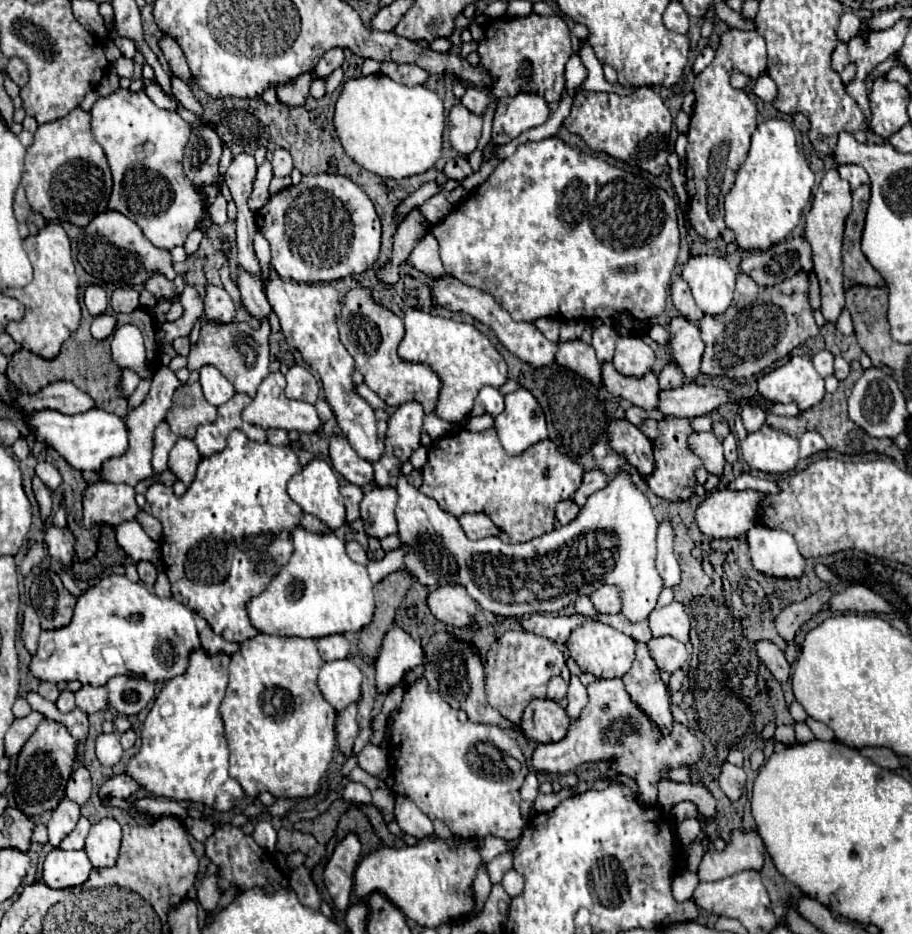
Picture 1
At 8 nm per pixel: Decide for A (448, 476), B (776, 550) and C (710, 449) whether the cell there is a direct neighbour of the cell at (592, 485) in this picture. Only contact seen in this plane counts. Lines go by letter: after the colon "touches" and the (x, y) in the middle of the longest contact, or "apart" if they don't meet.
A: touches (579, 485)
B: apart
C: apart

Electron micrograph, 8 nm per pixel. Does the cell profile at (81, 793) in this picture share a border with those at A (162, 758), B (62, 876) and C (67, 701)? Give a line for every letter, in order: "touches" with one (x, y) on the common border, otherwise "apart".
A: apart
B: apart
C: apart

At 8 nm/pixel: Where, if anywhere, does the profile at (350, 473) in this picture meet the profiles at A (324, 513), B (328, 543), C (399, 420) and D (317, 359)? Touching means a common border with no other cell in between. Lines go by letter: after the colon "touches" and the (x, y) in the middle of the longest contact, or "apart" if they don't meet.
A: touches (333, 469)
B: apart
C: touches (373, 472)
D: touches (355, 449)

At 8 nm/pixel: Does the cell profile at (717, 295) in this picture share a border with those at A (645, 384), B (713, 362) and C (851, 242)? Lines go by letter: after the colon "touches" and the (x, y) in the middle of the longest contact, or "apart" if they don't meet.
A: apart
B: touches (732, 299)
C: apart

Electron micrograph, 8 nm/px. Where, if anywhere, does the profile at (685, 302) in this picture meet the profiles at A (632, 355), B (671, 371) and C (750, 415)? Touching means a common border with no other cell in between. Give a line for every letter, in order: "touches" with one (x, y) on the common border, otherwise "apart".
A: apart
B: apart
C: apart

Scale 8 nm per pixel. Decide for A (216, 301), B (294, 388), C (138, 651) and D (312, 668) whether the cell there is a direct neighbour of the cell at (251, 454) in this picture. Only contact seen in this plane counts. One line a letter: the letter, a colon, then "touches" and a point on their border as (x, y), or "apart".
A: apart
B: apart
C: touches (183, 604)
D: touches (250, 638)

